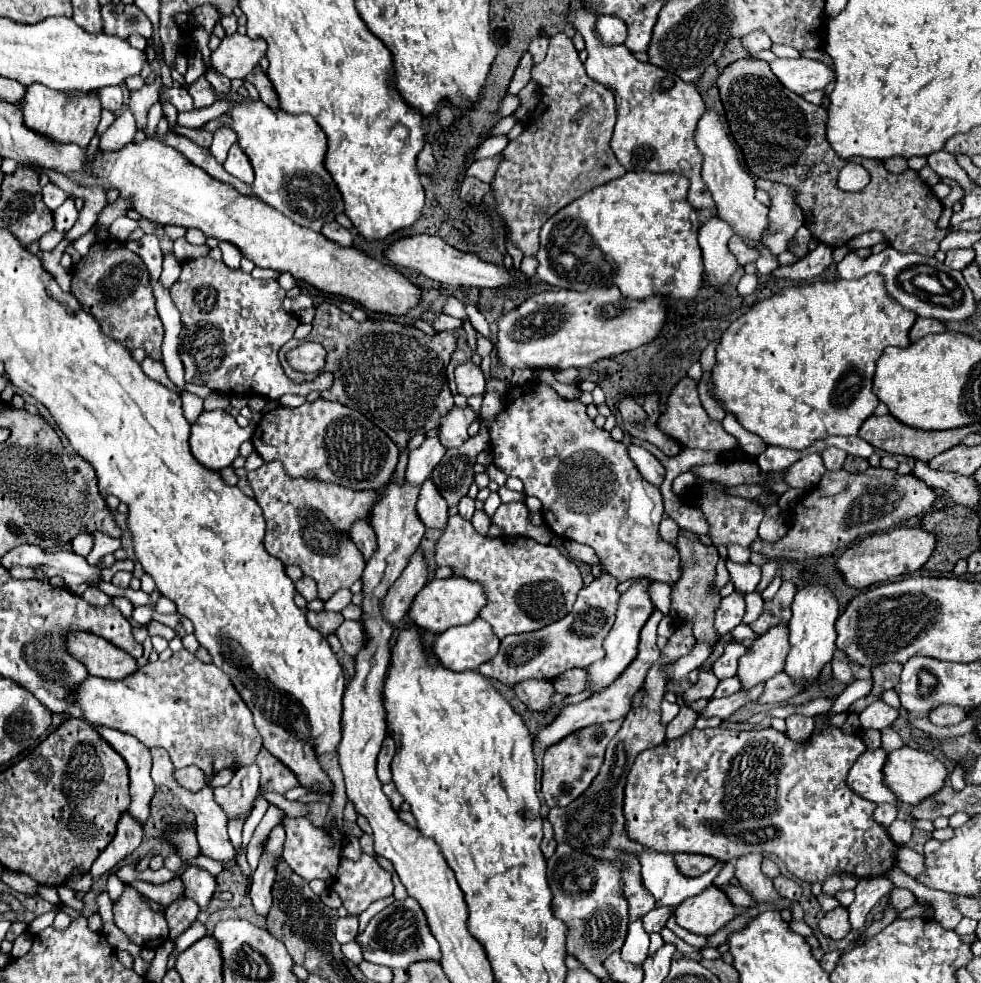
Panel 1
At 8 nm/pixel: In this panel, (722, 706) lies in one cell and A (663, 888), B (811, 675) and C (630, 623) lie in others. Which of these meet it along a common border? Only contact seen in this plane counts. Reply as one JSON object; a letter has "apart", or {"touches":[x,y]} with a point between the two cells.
{"A":"apart","B":"apart","C":"apart"}

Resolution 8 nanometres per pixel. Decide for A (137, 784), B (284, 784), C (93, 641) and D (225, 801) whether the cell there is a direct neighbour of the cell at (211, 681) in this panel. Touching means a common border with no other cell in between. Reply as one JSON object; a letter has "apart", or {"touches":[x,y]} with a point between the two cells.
{"A":{"touches":[124,733]},"B":{"touches":[257,754]},"C":{"touches":[112,679]},"D":{"touches":[245,767]}}

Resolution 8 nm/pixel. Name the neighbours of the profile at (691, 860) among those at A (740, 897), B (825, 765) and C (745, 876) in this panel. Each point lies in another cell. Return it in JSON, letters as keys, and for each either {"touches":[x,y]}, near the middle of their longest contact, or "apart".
{"A":"apart","B":{"touches":[696,854]},"C":"apart"}

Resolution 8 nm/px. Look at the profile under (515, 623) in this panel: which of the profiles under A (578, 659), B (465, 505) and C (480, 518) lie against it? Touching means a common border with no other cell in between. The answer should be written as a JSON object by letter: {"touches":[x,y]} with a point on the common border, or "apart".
{"A":{"touches":[549,623]},"B":{"touches":[463,517]},"C":{"touches":[476,530]}}

